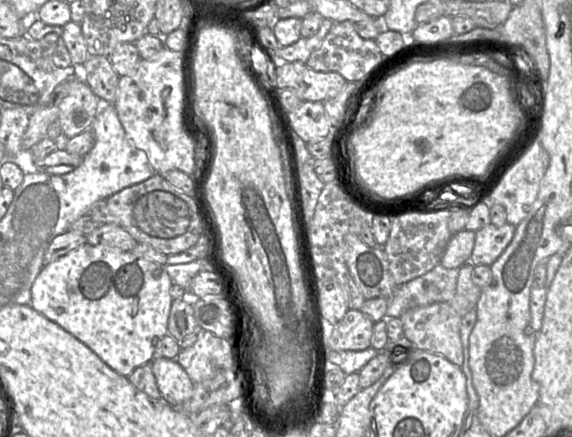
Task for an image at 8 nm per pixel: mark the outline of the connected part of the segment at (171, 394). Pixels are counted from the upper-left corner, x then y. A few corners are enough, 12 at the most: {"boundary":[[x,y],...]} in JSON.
{"boundary":[[153,359],[163,401],[179,408],[194,384],[176,359]]}

